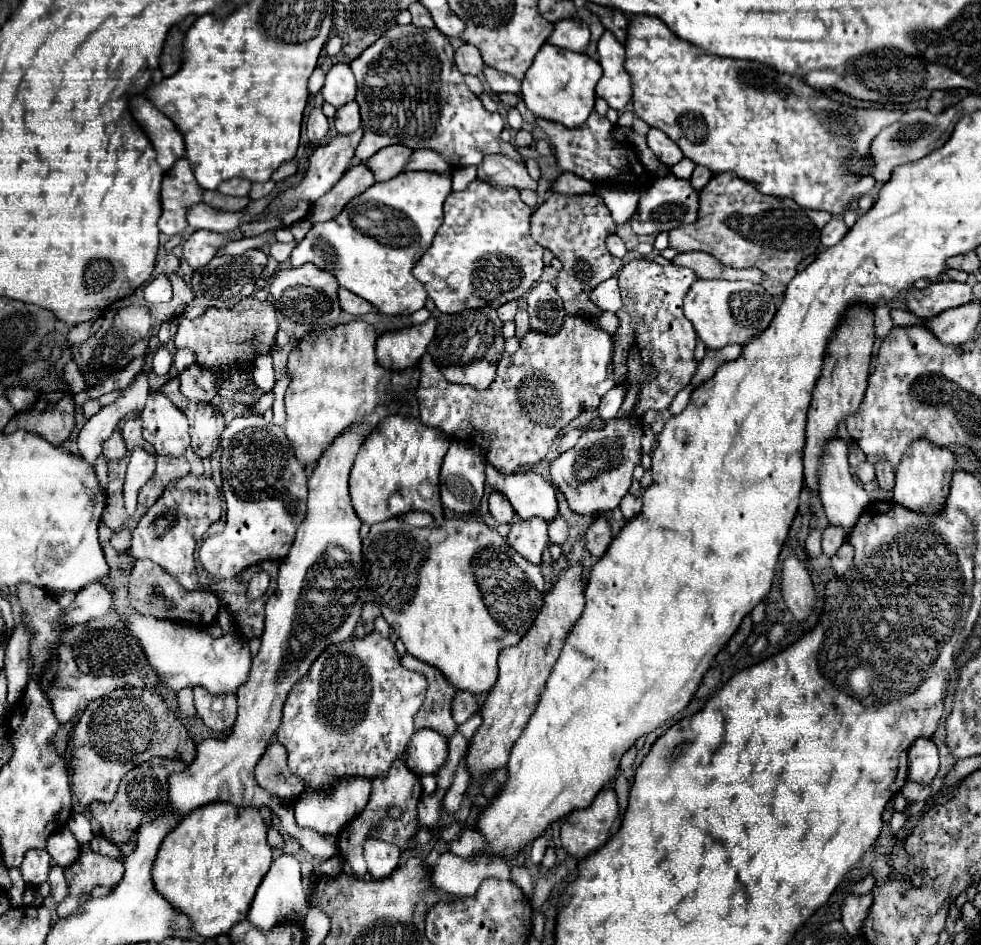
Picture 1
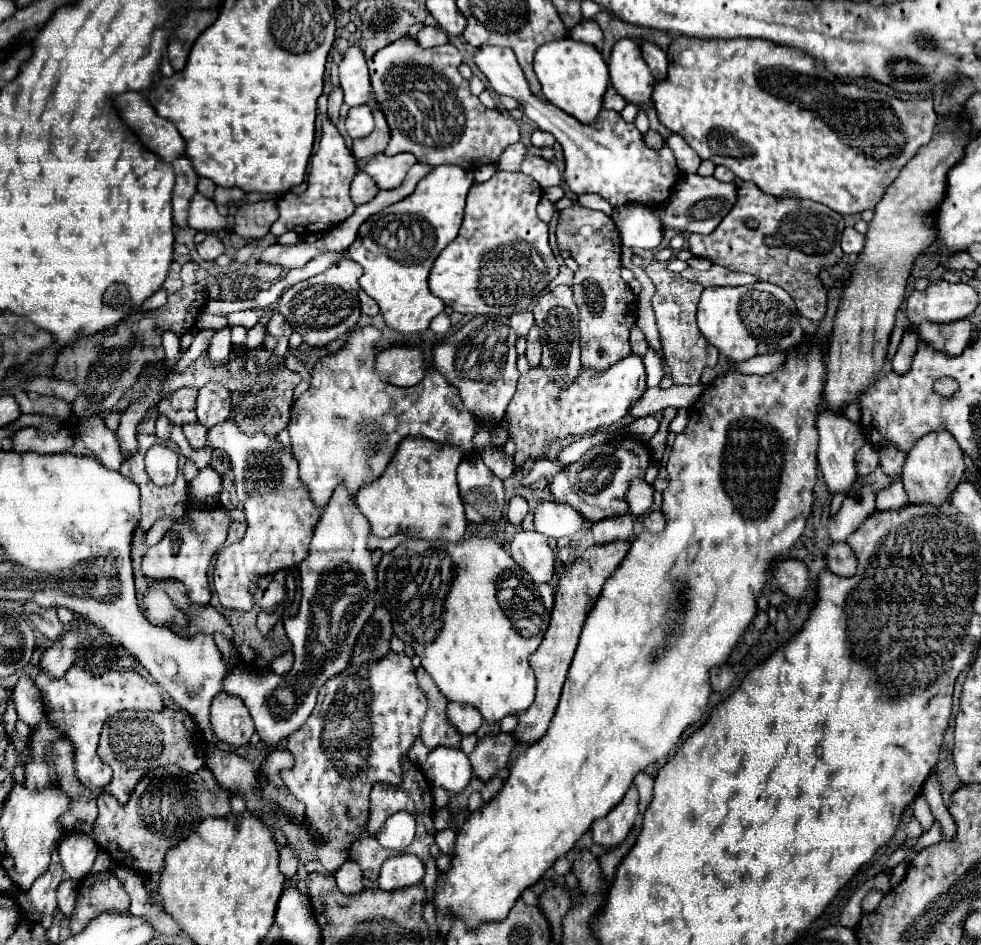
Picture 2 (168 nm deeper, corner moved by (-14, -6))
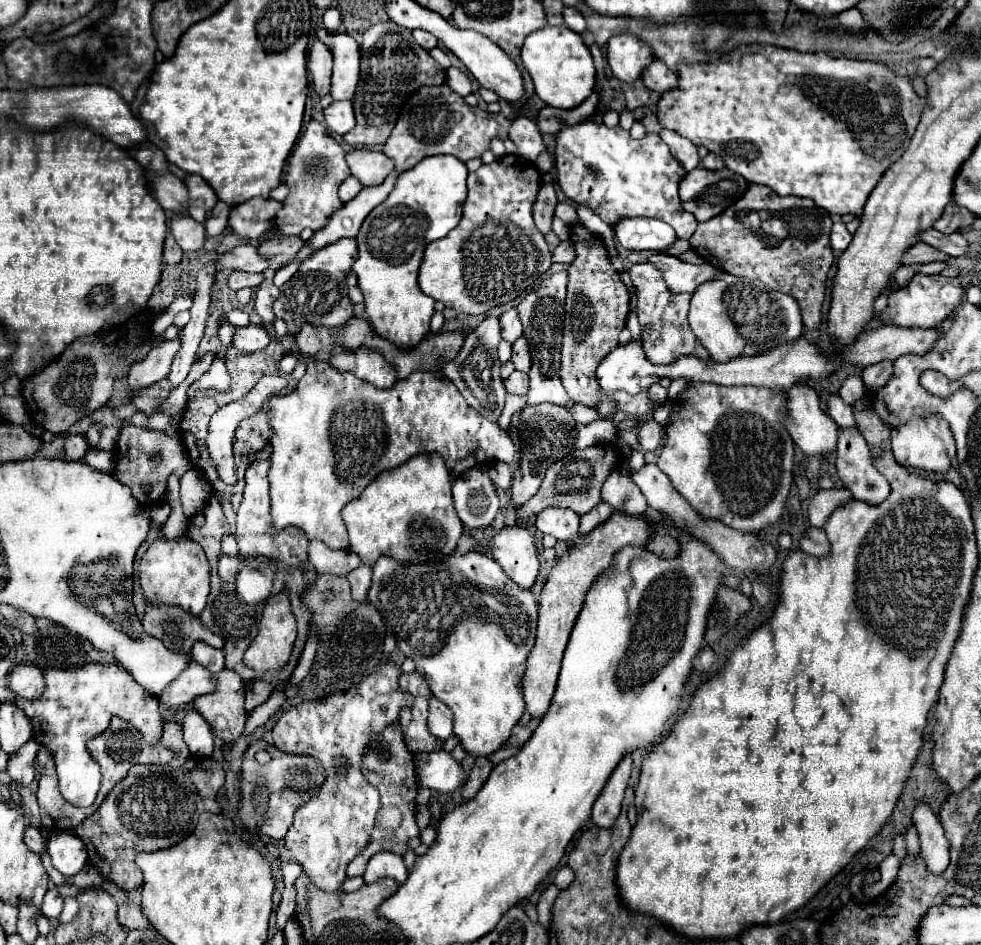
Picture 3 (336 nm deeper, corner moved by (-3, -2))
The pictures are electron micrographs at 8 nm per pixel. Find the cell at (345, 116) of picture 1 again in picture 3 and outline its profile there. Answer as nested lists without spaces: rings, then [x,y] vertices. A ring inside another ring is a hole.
[[[332,101],[326,109],[324,109],[324,119],[326,125],[338,133],[344,135],[354,127],[354,109],[350,101]]]

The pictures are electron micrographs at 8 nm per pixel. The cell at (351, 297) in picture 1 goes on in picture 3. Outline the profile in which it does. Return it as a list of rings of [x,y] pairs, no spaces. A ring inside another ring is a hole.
[[[348,273],[348,277],[346,277],[346,281],[348,281],[348,297],[352,299],[352,303],[362,303],[362,291],[360,291],[360,287],[358,287],[358,279],[356,279],[356,273]]]

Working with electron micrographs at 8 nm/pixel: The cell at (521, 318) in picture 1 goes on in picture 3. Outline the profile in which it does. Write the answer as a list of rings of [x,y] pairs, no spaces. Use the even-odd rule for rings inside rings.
[[[520,337],[516,343],[514,343],[514,351],[512,351],[512,363],[518,371],[524,371],[528,373],[530,371],[530,351],[528,351],[528,343],[524,337]]]

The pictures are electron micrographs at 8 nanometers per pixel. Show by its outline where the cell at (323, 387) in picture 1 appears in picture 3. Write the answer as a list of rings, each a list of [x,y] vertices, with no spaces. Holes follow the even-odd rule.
[[[310,361],[308,363],[308,369],[306,369],[306,375],[298,381],[298,387],[292,393],[288,393],[284,397],[272,397],[268,401],[268,419],[270,419],[270,427],[272,427],[272,437],[270,437],[272,455],[270,455],[270,473],[268,473],[268,479],[270,479],[272,523],[274,523],[274,529],[298,527],[298,529],[304,531],[304,535],[308,539],[320,539],[330,549],[348,549],[348,533],[346,533],[346,527],[344,527],[344,521],[342,521],[340,511],[344,509],[346,503],[350,503],[356,497],[360,497],[360,493],[366,489],[366,485],[370,481],[376,479],[378,473],[382,473],[386,469],[394,469],[394,467],[406,463],[414,455],[420,455],[420,453],[438,453],[444,459],[444,463],[446,463],[452,479],[456,479],[464,471],[468,471],[472,467],[478,467],[478,465],[486,465],[490,461],[514,463],[514,455],[516,455],[516,449],[514,449],[512,439],[508,437],[508,433],[502,431],[496,423],[490,423],[488,419],[476,415],[476,411],[472,411],[472,407],[468,407],[468,403],[464,403],[464,397],[460,395],[460,391],[456,389],[456,385],[450,383],[450,379],[446,379],[446,377],[436,377],[434,373],[412,373],[406,381],[398,381],[390,389],[378,389],[378,387],[372,387],[370,383],[366,383],[366,381],[360,381],[352,373],[338,373],[326,361]]]

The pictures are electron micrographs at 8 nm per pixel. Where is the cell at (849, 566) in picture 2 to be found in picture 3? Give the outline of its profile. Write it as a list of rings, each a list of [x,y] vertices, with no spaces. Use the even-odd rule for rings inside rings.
[[[808,527],[804,537],[800,539],[800,549],[804,549],[812,557],[822,557],[822,555],[828,555],[830,543],[828,543],[826,533],[822,529]]]

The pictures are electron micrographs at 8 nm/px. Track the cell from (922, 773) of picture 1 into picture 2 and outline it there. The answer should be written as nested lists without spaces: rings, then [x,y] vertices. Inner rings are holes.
[[[933,773],[933,775],[925,781],[925,785],[923,785],[923,795],[925,795],[925,799],[927,799],[927,803],[929,803],[935,819],[941,823],[945,839],[951,839],[951,837],[955,835],[955,823],[953,823],[953,819],[951,819],[951,815],[949,815],[945,803],[943,803],[941,783],[939,783],[939,775],[937,775],[937,773]]]

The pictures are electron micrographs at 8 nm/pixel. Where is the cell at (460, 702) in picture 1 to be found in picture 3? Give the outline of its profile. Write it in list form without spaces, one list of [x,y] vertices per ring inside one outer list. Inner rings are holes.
[[[432,697],[430,707],[428,707],[428,731],[434,737],[448,739],[452,735],[452,723],[454,723],[452,711],[442,701]]]

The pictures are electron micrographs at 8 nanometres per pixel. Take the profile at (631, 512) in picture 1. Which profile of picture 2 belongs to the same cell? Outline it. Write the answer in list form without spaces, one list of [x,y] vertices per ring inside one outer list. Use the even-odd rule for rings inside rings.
[[[655,509],[655,511],[649,511],[647,515],[643,515],[643,527],[647,529],[647,531],[661,531],[663,527],[665,527],[665,517],[663,517],[663,513],[659,511],[659,509]]]

